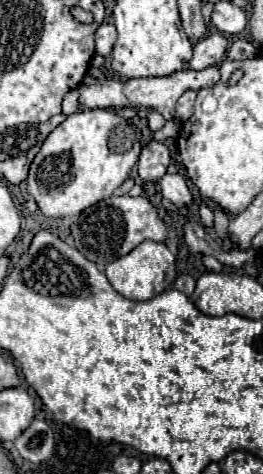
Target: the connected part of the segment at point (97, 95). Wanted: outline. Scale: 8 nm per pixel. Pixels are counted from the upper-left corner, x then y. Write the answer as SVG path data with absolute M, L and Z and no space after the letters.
M210 66L204 70L178 70L170 76L152 76L152 78L132 78L132 80L100 80L94 76L86 76L80 90L80 106L84 108L136 108L136 110L158 110L166 120L174 118L174 106L176 100L186 90L200 90L200 88L212 88L220 80L218 66Z

